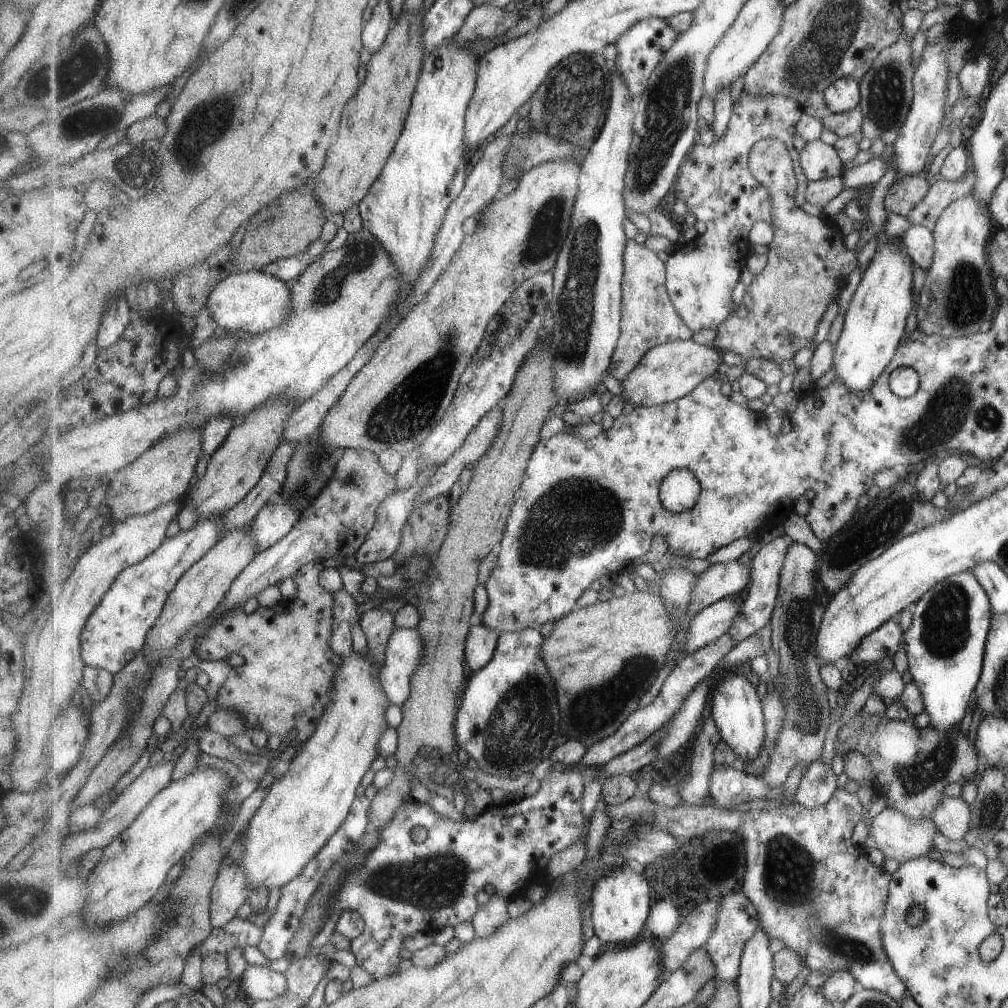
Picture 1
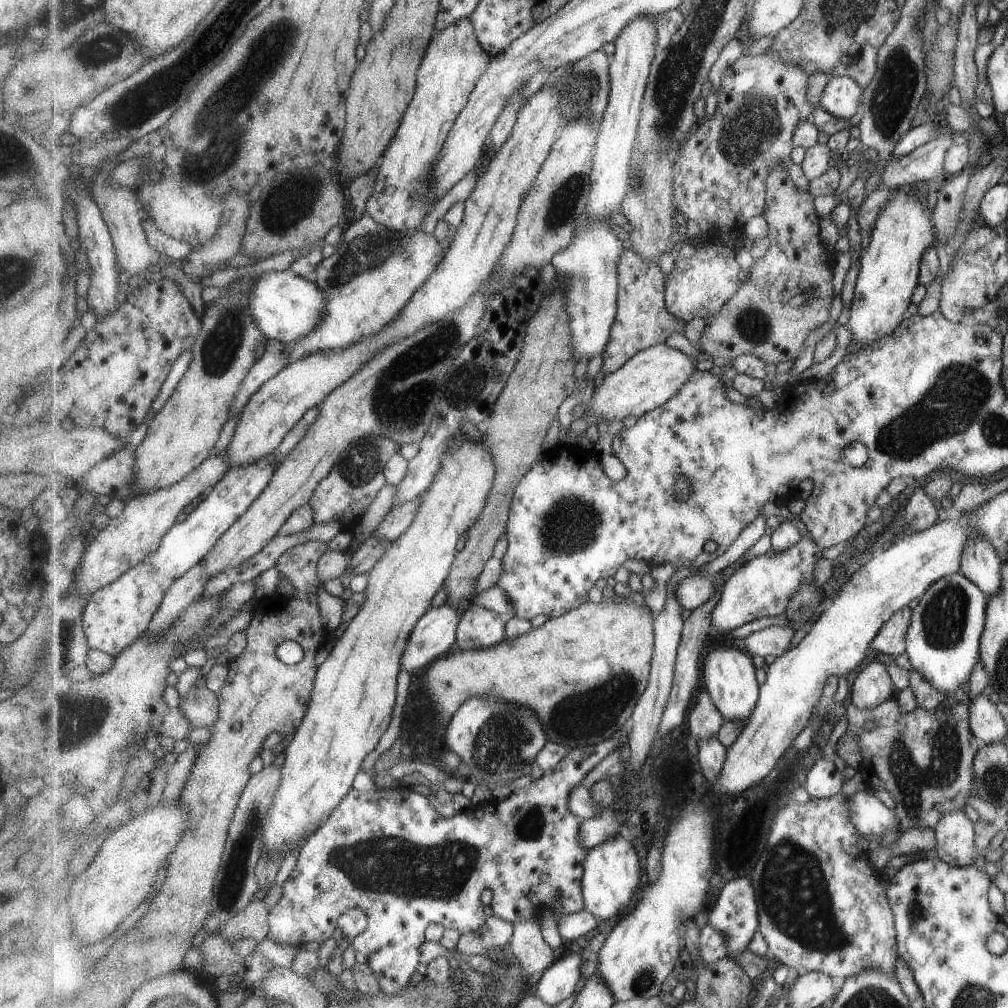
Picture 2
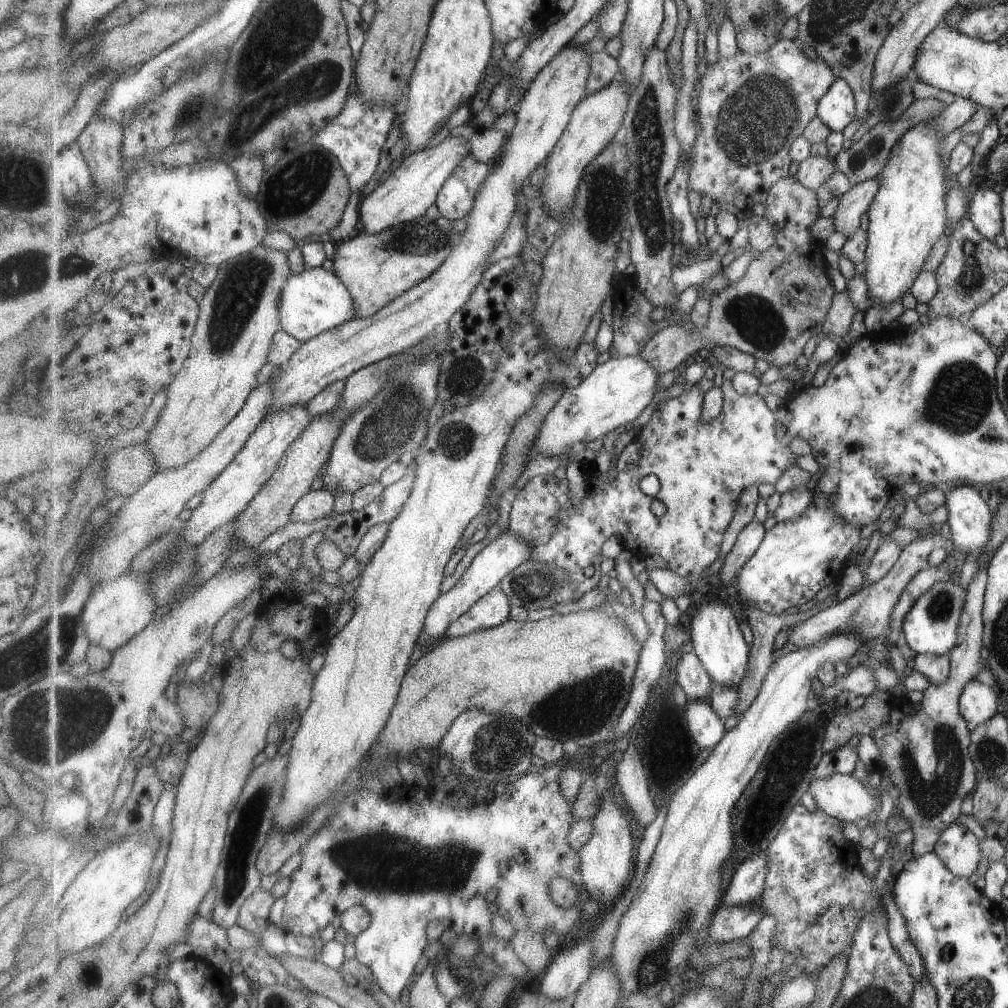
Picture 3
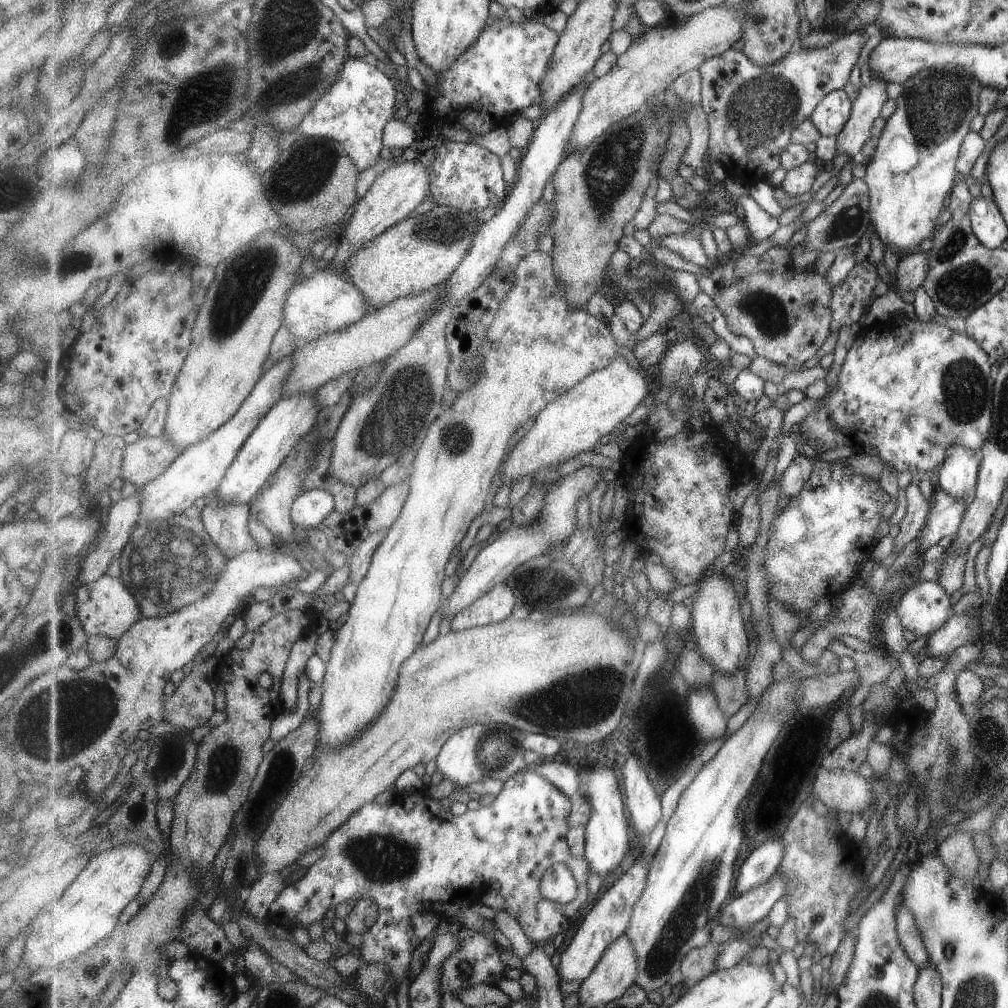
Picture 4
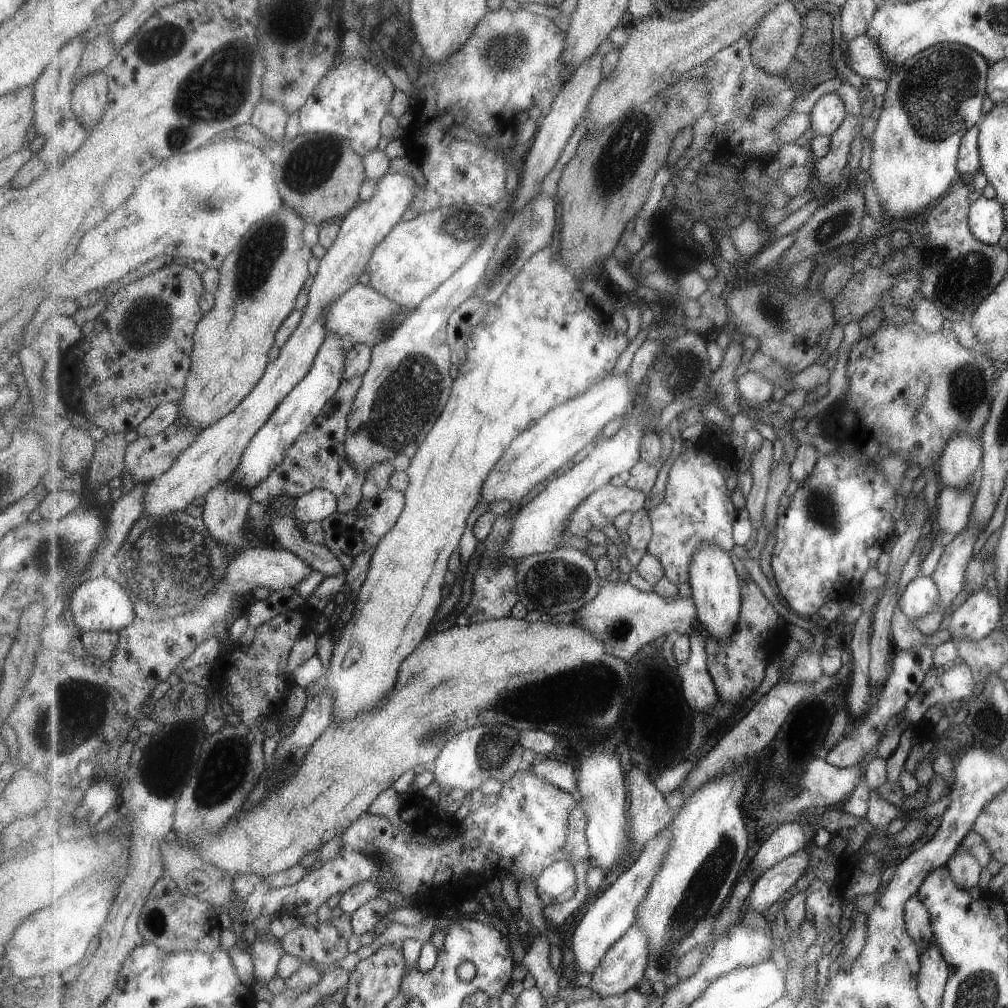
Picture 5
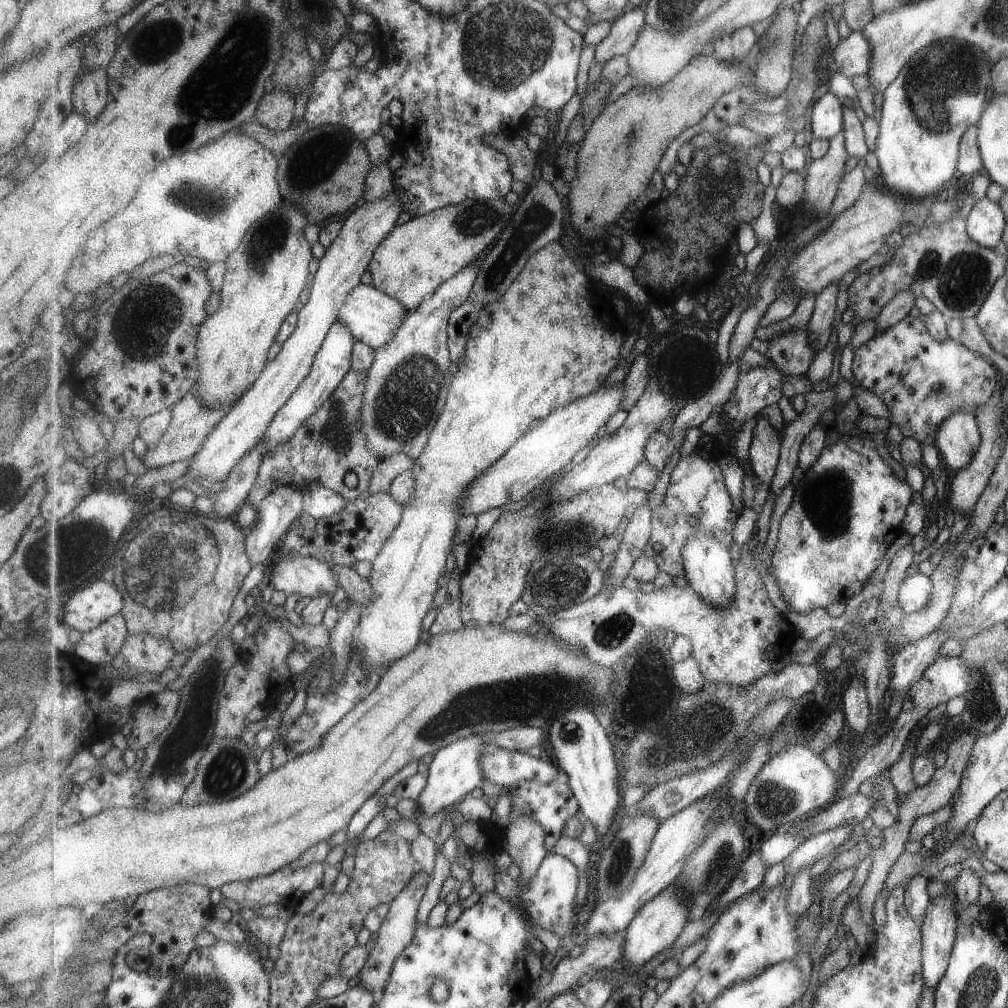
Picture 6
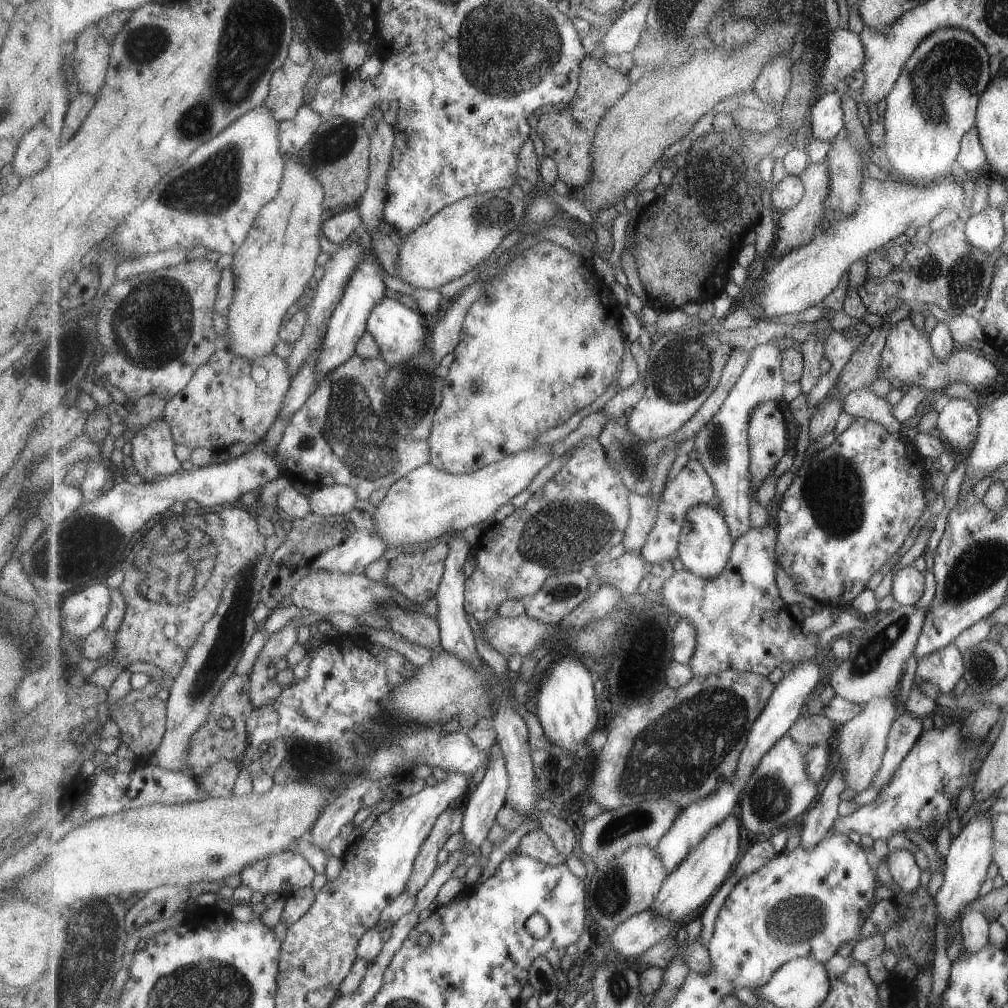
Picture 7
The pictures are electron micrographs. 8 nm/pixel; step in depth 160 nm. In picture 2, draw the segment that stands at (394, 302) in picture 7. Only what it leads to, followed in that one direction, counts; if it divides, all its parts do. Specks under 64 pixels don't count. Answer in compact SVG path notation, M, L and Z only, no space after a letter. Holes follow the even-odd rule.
M288 269L260 274L247 302L263 336L267 340L285 343L297 342L299 338L315 332L323 324L323 310L327 304L325 292L317 286L313 277L308 279L298 276Z

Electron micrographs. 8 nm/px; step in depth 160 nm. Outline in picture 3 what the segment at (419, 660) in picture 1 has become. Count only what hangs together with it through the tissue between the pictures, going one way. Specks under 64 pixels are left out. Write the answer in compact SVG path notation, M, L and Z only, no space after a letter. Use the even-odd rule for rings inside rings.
M510 529L500 534L496 540L480 551L456 585L433 604L425 620L425 636L434 639L446 638L447 630L453 622L466 614L483 596L500 587L501 582L526 562L527 558L531 558L531 546L527 542L521 542L517 536L513 536Z

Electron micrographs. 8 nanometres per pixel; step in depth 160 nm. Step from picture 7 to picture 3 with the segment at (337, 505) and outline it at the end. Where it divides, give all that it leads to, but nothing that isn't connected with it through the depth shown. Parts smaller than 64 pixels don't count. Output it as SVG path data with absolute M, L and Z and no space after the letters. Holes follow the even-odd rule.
M324 488L303 496L291 514L291 521L311 523L313 520L332 517L335 495Z

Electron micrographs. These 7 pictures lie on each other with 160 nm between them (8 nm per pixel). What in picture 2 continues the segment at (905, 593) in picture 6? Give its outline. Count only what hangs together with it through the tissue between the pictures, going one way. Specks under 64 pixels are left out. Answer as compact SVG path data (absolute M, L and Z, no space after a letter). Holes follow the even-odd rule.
M954 573L931 584L918 599L904 635L904 653L911 668L927 680L937 694L941 692L943 698L949 698L970 677L980 658L981 632L984 631L989 595L983 594L967 577Z

